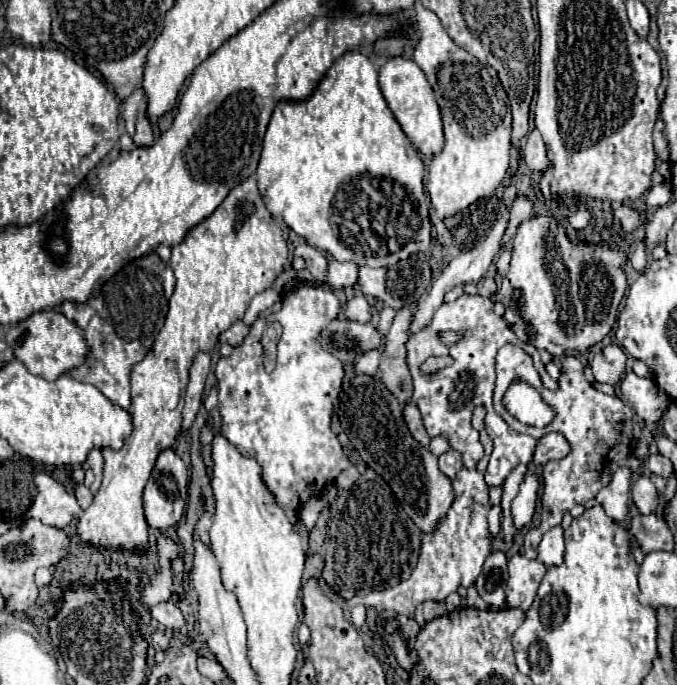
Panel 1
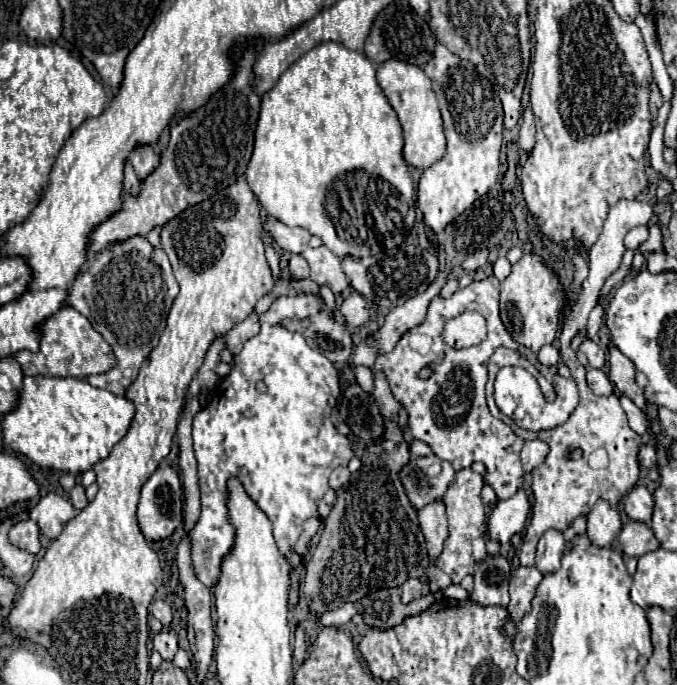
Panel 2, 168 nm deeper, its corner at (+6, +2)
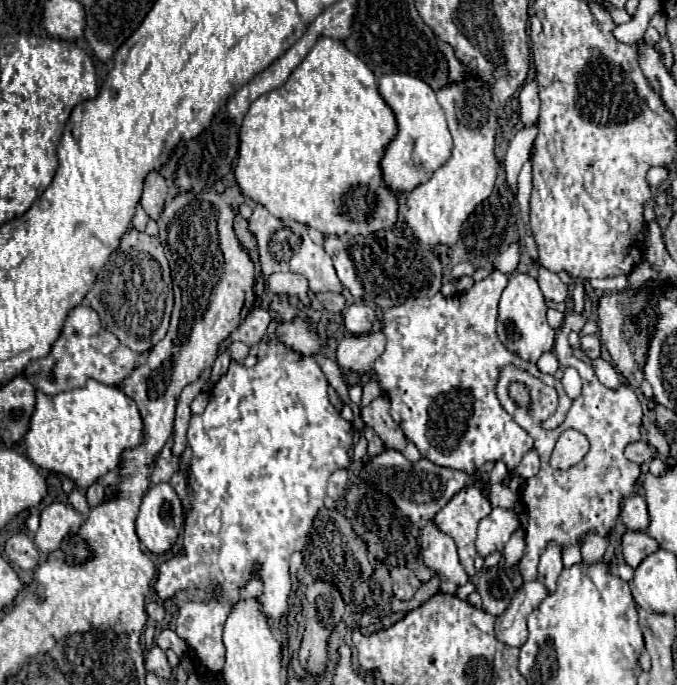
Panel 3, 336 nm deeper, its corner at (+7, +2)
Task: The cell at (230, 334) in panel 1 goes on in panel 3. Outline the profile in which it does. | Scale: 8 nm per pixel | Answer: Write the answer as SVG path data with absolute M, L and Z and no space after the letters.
M232 343L230 347L228 347L228 355L234 359L234 361L244 361L244 357L248 355L248 345L244 345L244 343Z

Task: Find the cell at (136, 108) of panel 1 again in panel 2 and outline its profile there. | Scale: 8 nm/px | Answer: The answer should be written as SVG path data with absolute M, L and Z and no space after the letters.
M149 145L137 147L137 149L129 155L129 161L131 161L131 165L133 165L135 173L137 173L139 183L143 183L143 181L155 171L155 167L159 165L159 157L155 155L153 147L149 147Z

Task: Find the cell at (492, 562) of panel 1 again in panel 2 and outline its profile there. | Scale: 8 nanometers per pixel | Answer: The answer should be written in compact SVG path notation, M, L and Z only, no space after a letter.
M501 555L487 557L477 565L475 571L475 589L471 591L471 599L479 605L509 605L509 577L511 565Z

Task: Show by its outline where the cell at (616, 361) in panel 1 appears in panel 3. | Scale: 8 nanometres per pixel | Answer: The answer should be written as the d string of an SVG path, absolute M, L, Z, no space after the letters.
M582 335L580 345L582 345L582 351L588 359L598 359L600 357L600 339L598 339L598 335Z

